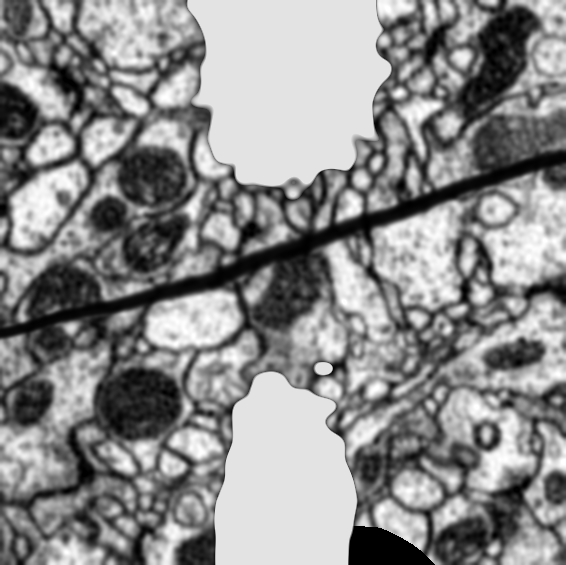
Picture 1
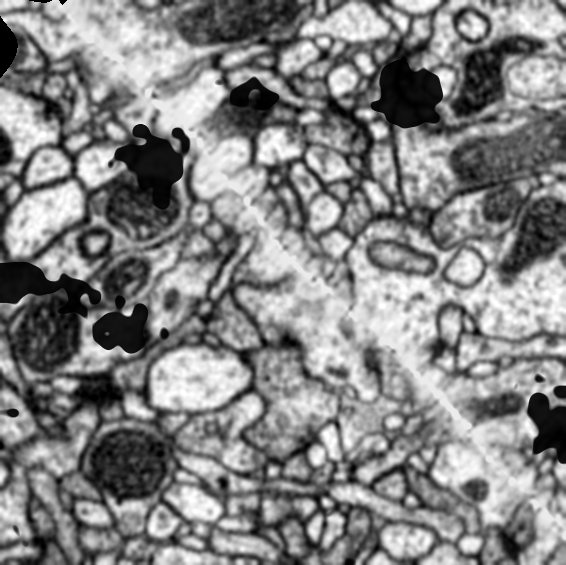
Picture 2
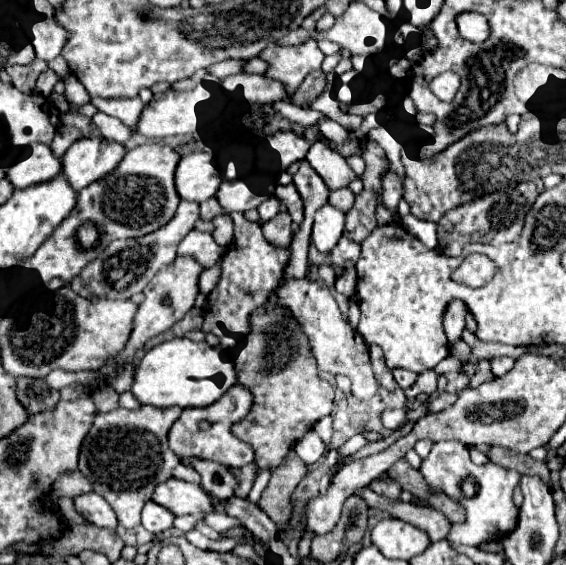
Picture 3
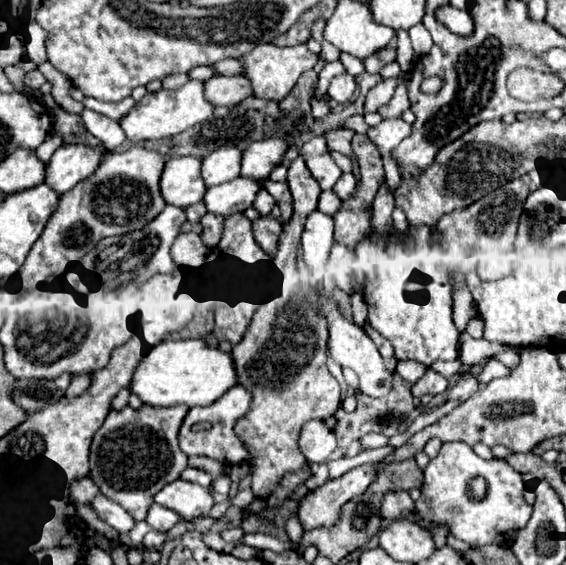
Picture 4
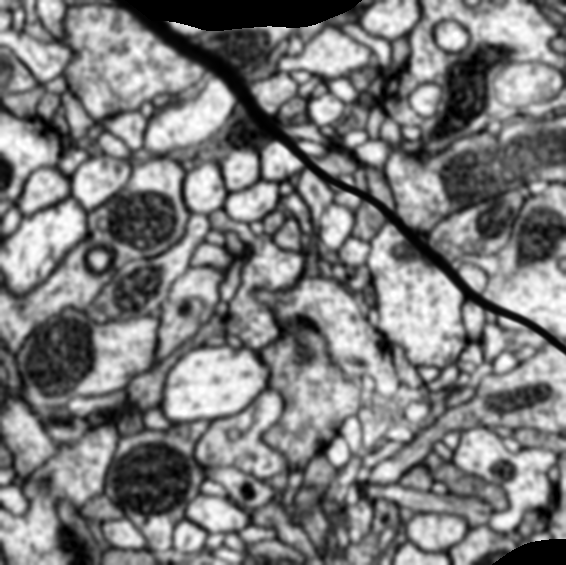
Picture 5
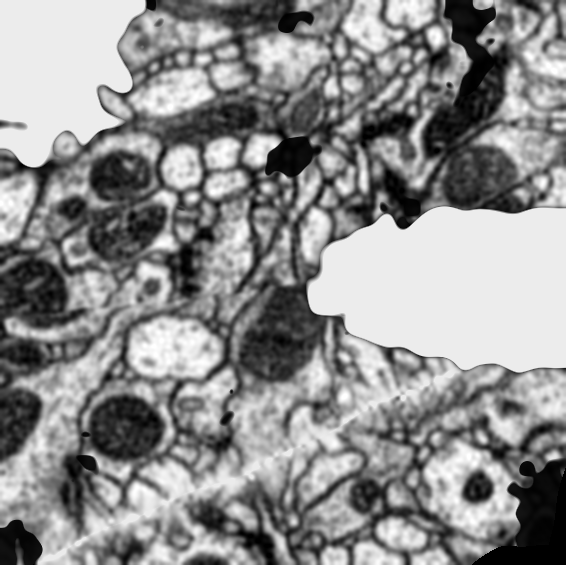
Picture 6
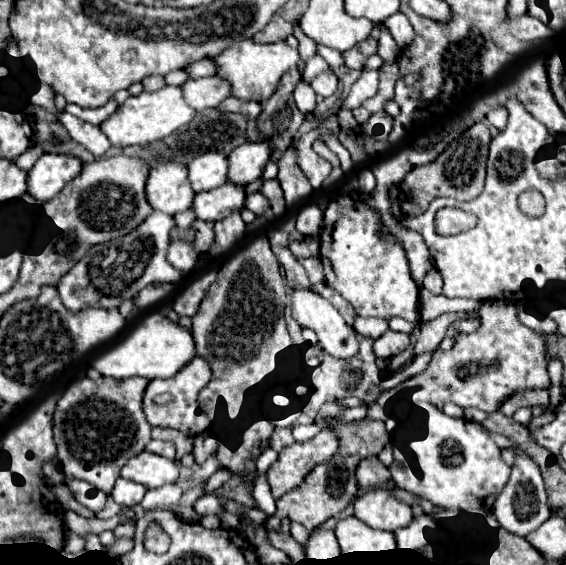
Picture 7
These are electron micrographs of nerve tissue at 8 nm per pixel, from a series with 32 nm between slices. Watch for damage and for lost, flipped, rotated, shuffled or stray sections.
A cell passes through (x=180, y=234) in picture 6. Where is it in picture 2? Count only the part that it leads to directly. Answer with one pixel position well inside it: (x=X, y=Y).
(x=199, y=245)

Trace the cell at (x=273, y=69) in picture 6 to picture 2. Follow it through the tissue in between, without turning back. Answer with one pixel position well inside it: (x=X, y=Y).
(x=294, y=58)

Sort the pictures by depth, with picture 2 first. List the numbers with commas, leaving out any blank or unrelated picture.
2, 5, 3, 1, 4, 7, 6

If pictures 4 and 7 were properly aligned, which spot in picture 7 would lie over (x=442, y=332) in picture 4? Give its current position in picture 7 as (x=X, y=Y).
(x=400, y=290)

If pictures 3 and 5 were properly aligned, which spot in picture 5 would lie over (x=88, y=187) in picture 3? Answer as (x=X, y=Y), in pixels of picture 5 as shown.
(x=95, y=210)

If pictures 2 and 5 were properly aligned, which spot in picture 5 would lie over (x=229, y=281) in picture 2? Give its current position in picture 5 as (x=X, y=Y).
(x=240, y=283)

